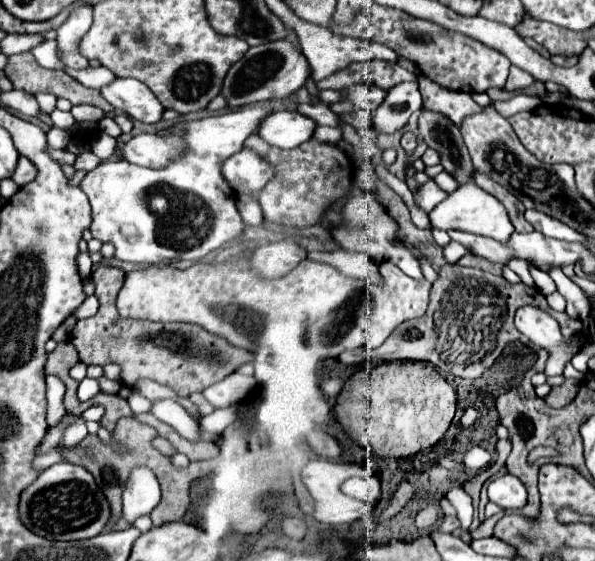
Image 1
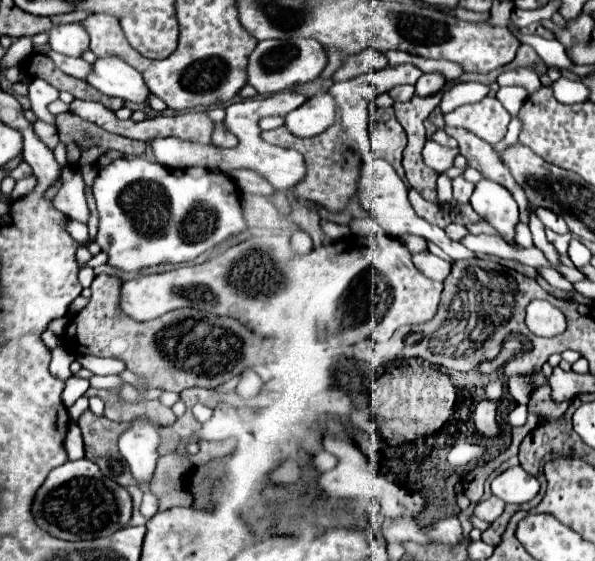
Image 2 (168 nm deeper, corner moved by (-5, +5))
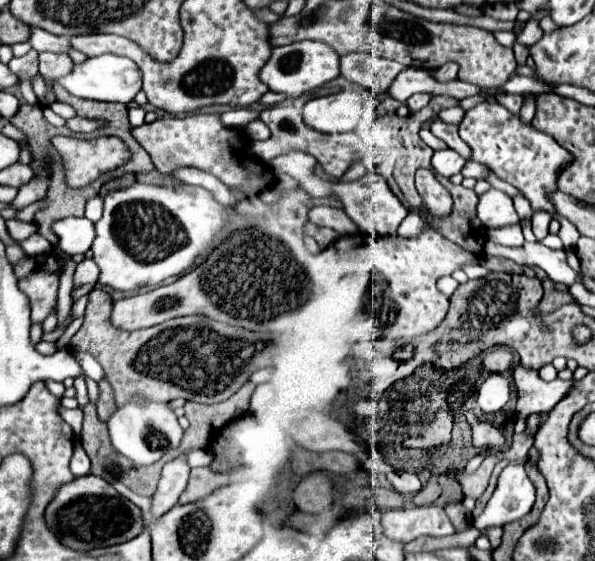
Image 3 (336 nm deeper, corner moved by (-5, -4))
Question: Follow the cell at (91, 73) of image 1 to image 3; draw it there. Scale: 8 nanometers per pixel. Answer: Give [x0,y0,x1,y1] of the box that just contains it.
[40,53,74,81]

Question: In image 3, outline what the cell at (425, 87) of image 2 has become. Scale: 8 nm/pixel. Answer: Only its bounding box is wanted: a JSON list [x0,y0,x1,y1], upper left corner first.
[434,63,458,83]

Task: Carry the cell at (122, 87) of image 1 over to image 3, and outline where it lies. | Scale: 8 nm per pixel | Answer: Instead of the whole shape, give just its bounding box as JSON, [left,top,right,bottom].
[56,55,142,103]

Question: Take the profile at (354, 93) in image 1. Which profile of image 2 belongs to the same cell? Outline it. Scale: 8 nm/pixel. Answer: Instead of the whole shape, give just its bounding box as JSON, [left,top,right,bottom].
[390,86,414,102]

